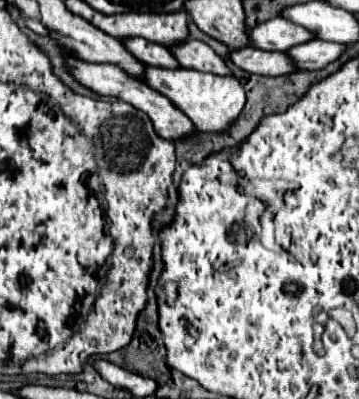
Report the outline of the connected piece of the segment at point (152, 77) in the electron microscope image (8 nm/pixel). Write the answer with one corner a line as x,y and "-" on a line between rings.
147,66
147,84
167,96
183,114
191,118
195,128
205,134
223,134
239,118
245,106
245,90
235,76
211,76
209,72
197,72
187,68
163,70

